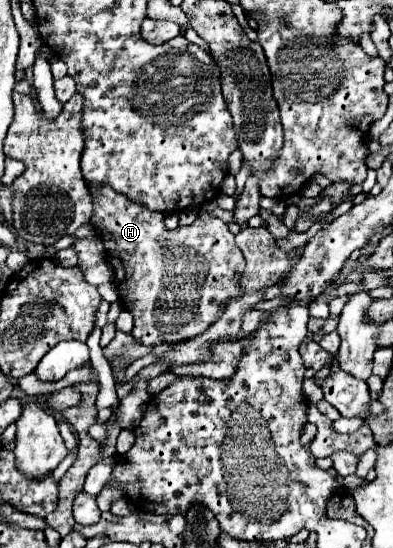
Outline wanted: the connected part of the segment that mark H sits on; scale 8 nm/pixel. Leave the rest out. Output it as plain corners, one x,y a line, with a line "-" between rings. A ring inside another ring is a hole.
110,187
90,189
90,193
94,197
92,225
102,237
108,263
114,267
114,283
122,291
122,303
134,315
132,337
136,339
136,343
146,347
160,343
178,343
206,331
210,323
218,319
222,305
226,305
230,297
236,297
240,293
238,277
244,271
244,257
228,225
208,211
200,211
192,225
168,231
164,227
162,213
150,213
146,207
132,203

